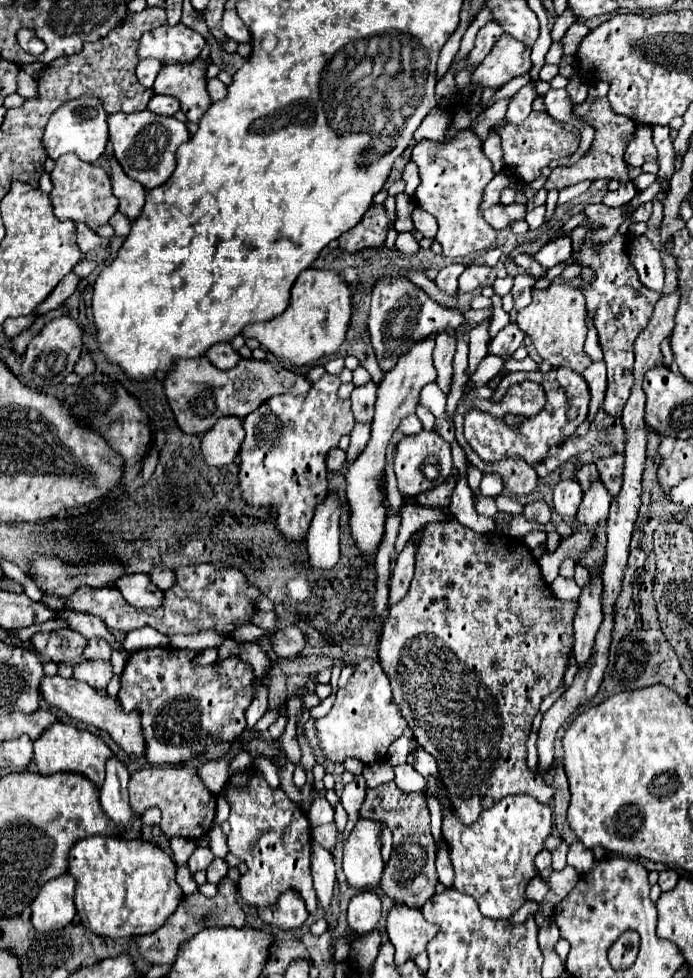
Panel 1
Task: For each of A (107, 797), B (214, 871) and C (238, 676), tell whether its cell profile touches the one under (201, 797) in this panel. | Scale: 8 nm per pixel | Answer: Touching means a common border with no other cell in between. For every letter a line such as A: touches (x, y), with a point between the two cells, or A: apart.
A: touches (129, 797)
B: apart
C: touches (171, 765)

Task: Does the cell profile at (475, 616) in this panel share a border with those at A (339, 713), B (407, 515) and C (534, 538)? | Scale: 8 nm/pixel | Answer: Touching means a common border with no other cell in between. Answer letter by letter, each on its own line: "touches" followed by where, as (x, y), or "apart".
A: touches (392, 694)
B: touches (434, 521)
C: touches (525, 545)

